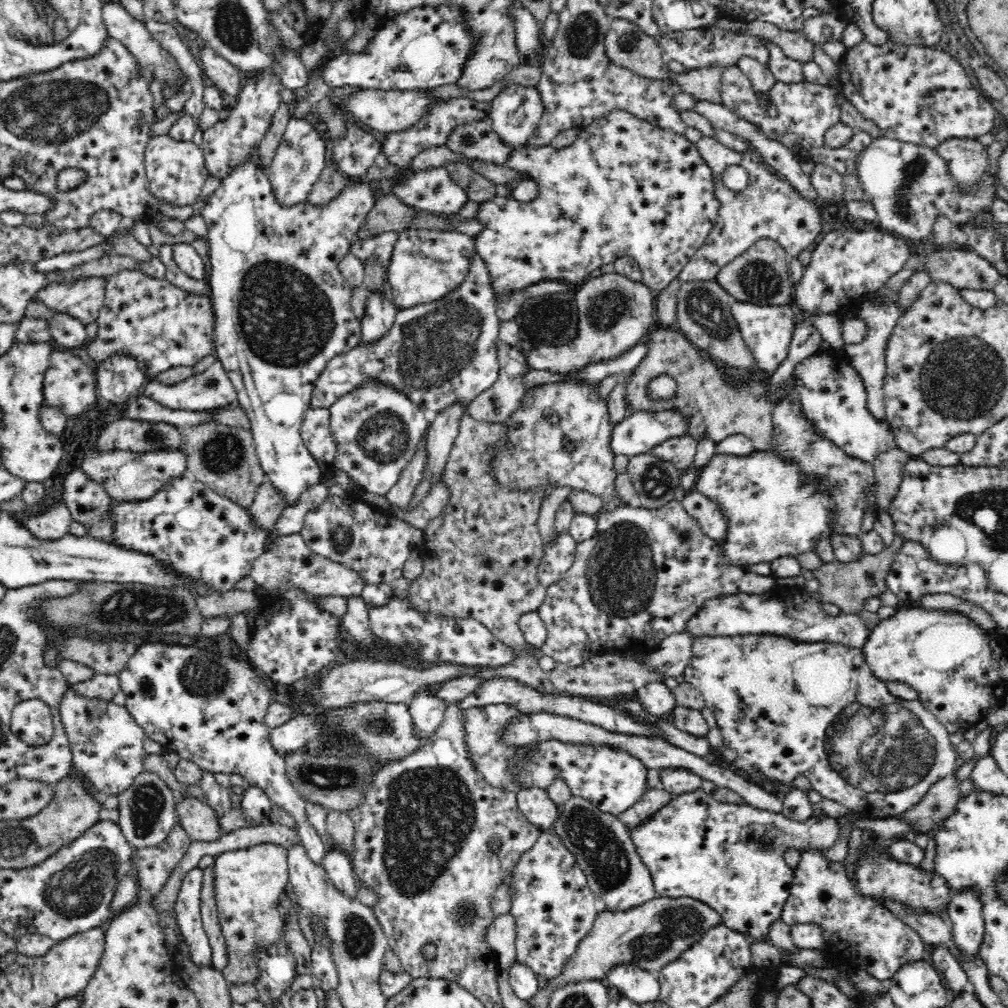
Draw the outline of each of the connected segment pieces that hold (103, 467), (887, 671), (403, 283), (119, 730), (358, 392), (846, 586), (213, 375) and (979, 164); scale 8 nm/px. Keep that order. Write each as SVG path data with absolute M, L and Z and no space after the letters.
M95 448L84 457L82 472L88 479L102 485L114 504L150 500L172 479L188 475L187 454L183 448L162 448L150 452L108 451L96 453Z
M916 605L910 607L896 608L896 612L889 618L880 620L874 628L872 628L871 634L862 649L866 662L873 670L874 676L880 680L886 680L886 682L901 682L911 686L919 693L919 699L924 707L928 708L928 711L932 712L940 724L944 725L947 729L948 735L956 734L958 732L965 733L969 729L972 729L978 722L982 722L988 716L988 714L996 707L1002 704L1003 697L1005 696L1007 681L1000 677L1000 668L1002 665L1001 659L994 656L991 647L991 637L994 634L989 634L980 625L976 624L972 619L968 618L961 612L954 612L952 610L944 609L925 609L924 607L918 607Z
M409 228L400 232L386 276L391 289L390 300L404 310L442 300L464 284L476 255L475 238L459 231Z
M69 688L64 693L59 714L69 739L74 768L80 772L85 784L94 786L98 792L116 795L145 772L147 754L143 745L147 737L125 706L96 698L86 699Z
M373 379L364 380L360 386L340 396L327 409L330 411L332 439L336 443L336 456L334 456L333 464L335 469L343 470L362 490L385 496L398 482L402 471L410 464L417 444L424 440L425 432L430 424L424 417L424 410L403 392L392 388L385 382Z
M894 531L894 539L890 547L884 548L878 554L863 554L857 560L850 562L832 561L823 563L820 568L813 570L815 578L819 582L817 597L822 602L835 604L840 612L846 614L858 614L863 610L864 600L870 597L878 597L886 592L887 574L891 564L894 562L896 552L900 550L903 542L906 541L898 532Z
M219 361L214 362L205 372L196 373L174 385L158 382L154 378L145 384L142 394L172 410L198 411L237 403L234 385L230 382L226 370Z
M951 138L934 149L946 160L950 174L961 188L966 188L970 184L976 184L980 180L980 176L989 168L988 155L986 154L987 146L978 139Z

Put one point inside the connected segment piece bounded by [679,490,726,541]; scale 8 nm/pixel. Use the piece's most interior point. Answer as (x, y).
(708, 514)

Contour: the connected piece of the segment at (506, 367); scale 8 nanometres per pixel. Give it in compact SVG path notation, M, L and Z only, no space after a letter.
M502 339L496 340L496 355L499 363L500 376L490 389L481 392L468 406L466 412L478 421L487 423L502 423L512 416L514 410L522 406L524 392L530 384L525 382L529 378L530 369L527 366L525 355L520 351L519 346L510 346Z

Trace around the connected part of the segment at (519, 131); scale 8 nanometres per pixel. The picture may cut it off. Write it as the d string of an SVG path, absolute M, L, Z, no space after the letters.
M508 81L500 92L496 92L490 102L488 117L495 133L506 144L516 148L522 147L527 138L538 128L543 117L544 103L540 91L534 86L522 86L515 81Z

